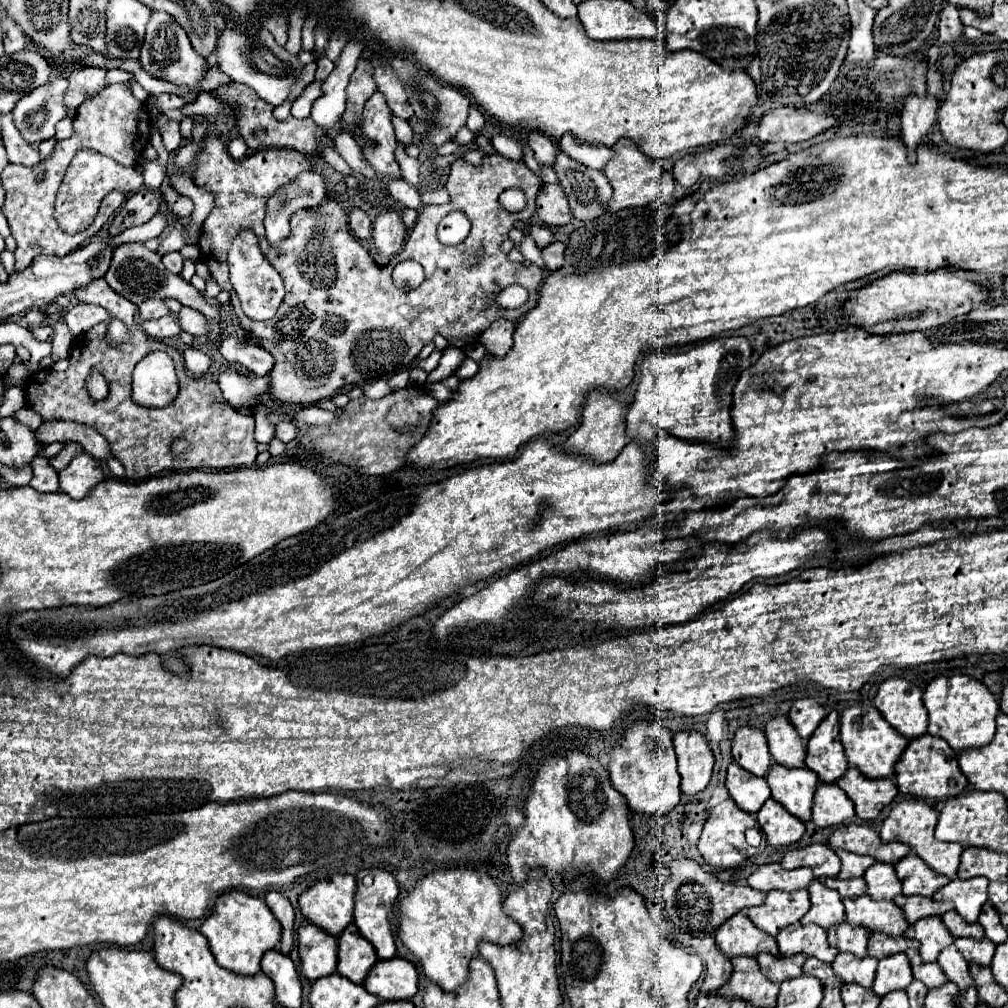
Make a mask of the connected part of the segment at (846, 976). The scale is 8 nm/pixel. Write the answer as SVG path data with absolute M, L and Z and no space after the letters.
M838 953L838 957L832 963L832 971L842 983L856 983L864 989L872 987L874 973L876 973L878 961L872 957L858 959L850 953Z

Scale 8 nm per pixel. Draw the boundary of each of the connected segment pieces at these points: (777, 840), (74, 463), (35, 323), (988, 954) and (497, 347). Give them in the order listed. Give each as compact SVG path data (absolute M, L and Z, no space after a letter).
M768 799L764 807L756 815L760 829L764 831L768 843L772 847L788 847L802 839L804 835L804 823L790 815L780 803L774 799Z
M80 453L70 461L66 469L60 471L60 489L72 499L84 499L102 479L102 463L88 453Z
M34 309L34 311L28 311L26 315L26 323L28 323L28 329L34 329L34 327L44 327L44 325L48 325L46 323L46 317L44 317L44 313L38 309Z
M956 939L954 941L956 949L960 949L960 953L964 955L966 961L972 961L980 967L988 967L994 955L994 943L988 939L982 941L974 941L974 939Z
M500 319L494 321L482 335L480 335L480 343L486 347L486 351L492 357L504 357L510 347L512 347L512 335L514 335L514 323Z

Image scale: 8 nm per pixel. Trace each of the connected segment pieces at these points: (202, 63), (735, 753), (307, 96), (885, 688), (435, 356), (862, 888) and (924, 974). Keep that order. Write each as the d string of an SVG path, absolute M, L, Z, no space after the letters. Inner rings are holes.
M154 11L148 27L146 27L146 39L140 51L140 65L156 79L160 81L170 81L178 87L186 87L192 93L200 93L202 91L202 79L208 73L208 63L204 57L196 55L196 51L192 49L188 35L184 33L184 29L164 11Z
M740 727L734 735L732 743L732 757L742 769L756 777L766 777L768 769L772 767L772 757L768 753L766 737L760 729Z
M312 83L294 103L292 103L292 117L294 119L306 119L310 115L312 101L320 95L320 83Z
M898 677L886 679L874 697L874 707L906 739L926 733L928 711L922 703L922 691L916 685Z
M434 349L434 351L432 351L432 355L430 355L428 359L424 359L424 361L418 361L418 363L416 363L416 367L418 367L418 369L424 369L426 373L430 373L430 371L432 371L432 369L438 365L440 355L442 355L442 351Z
M820 877L818 881L822 885L826 885L826 887L830 887L830 889L836 889L842 899L846 899L846 897L860 897L860 895L866 893L866 881L864 879L842 881L842 879L832 879L832 877Z
M908 949L906 955L908 955L908 959L910 959L914 979L922 981L928 989L936 989L936 987L940 987L940 985L944 985L944 983L948 981L946 975L944 975L944 973L940 971L940 967L936 965L936 961L934 961L934 963L924 963L924 961L920 959L918 951L914 951L914 949Z

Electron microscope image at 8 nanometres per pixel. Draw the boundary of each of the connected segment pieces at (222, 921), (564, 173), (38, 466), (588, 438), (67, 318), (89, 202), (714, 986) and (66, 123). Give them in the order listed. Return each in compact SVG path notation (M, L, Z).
M230 891L216 901L214 911L202 923L200 933L208 939L210 951L214 953L220 967L248 977L260 973L260 961L266 951L278 949L282 927L264 903L264 899L246 895L242 891Z
M562 151L556 157L554 171L570 201L570 211L578 221L594 221L608 211L612 187L602 171L588 169Z
M42 451L38 453L38 457L34 457L32 469L34 469L34 477L30 481L30 487L34 487L40 493L58 491L58 473L50 467L48 459L42 457Z
M596 389L588 395L588 401L582 411L582 423L568 437L568 441L564 443L564 449L568 449L570 453L592 457L596 463L606 463L606 461L612 461L624 449L626 443L628 443L628 433L626 433L626 421L624 421L624 405L612 399L608 393L602 393Z
M78 303L74 307L70 307L64 313L64 323L68 325L68 329L72 331L72 335L82 335L88 329L92 329L98 323L108 321L108 313L102 307L96 305L86 305L86 303Z
M84 149L80 153L76 153L76 157L72 159L62 185L58 189L58 197L56 197L56 219L60 223L60 229L68 231L68 233L76 233L76 231L84 231L86 225L92 223L92 207L98 207L102 197L112 191L112 189L120 189L126 193L134 193L138 187L142 185L142 167L120 167L116 161L92 151L92 149Z
M712 937L692 939L692 947L698 957L706 963L706 977L700 987L700 993L716 993L732 973L730 959L716 947Z
M70 117L62 119L62 121L56 125L56 139L58 139L58 141L62 141L62 139L66 139L66 137L72 137L72 133L74 133L74 129L72 129L72 119L70 119Z

